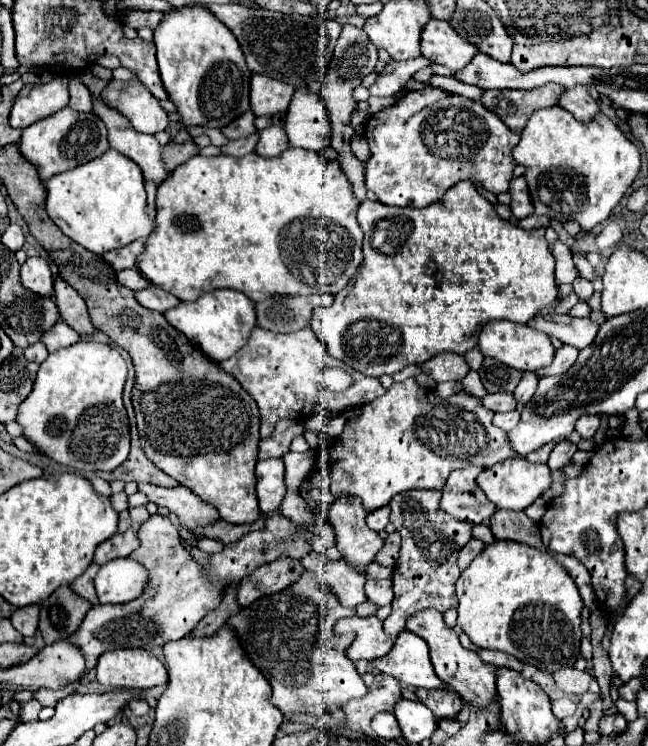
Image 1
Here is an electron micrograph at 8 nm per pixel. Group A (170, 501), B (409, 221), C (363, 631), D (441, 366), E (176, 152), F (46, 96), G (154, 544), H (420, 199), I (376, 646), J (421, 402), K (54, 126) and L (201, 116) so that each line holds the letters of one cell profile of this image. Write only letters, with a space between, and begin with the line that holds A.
A
B
C I
D
E
F
G
H
J
K
L

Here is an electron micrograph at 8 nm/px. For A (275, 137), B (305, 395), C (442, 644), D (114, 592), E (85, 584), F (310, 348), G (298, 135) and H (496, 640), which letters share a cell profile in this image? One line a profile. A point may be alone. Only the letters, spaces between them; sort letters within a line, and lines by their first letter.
A
B F
C
D
E
G
H

